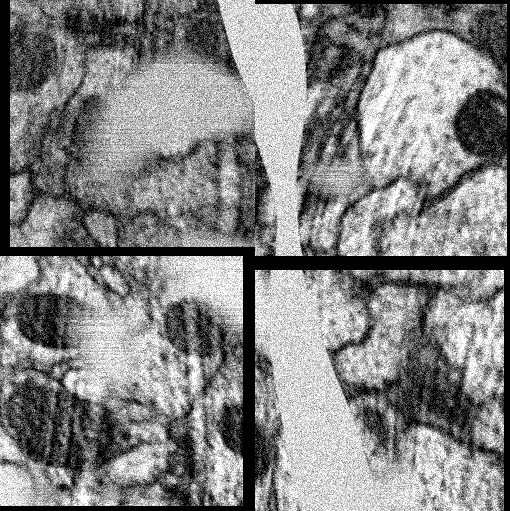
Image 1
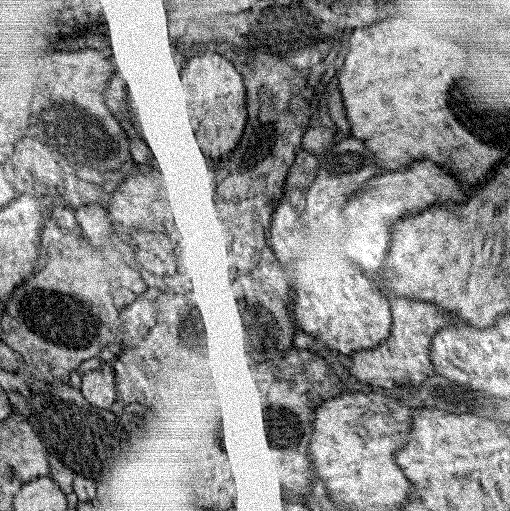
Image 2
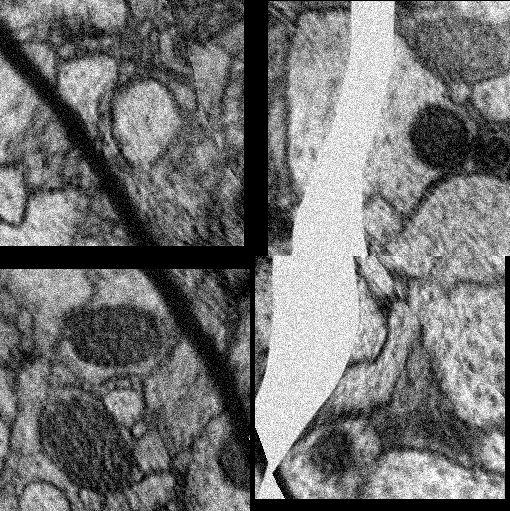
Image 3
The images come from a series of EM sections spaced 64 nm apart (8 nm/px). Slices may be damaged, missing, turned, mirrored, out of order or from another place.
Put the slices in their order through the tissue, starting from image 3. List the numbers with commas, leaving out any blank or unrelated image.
3, 1, 2

